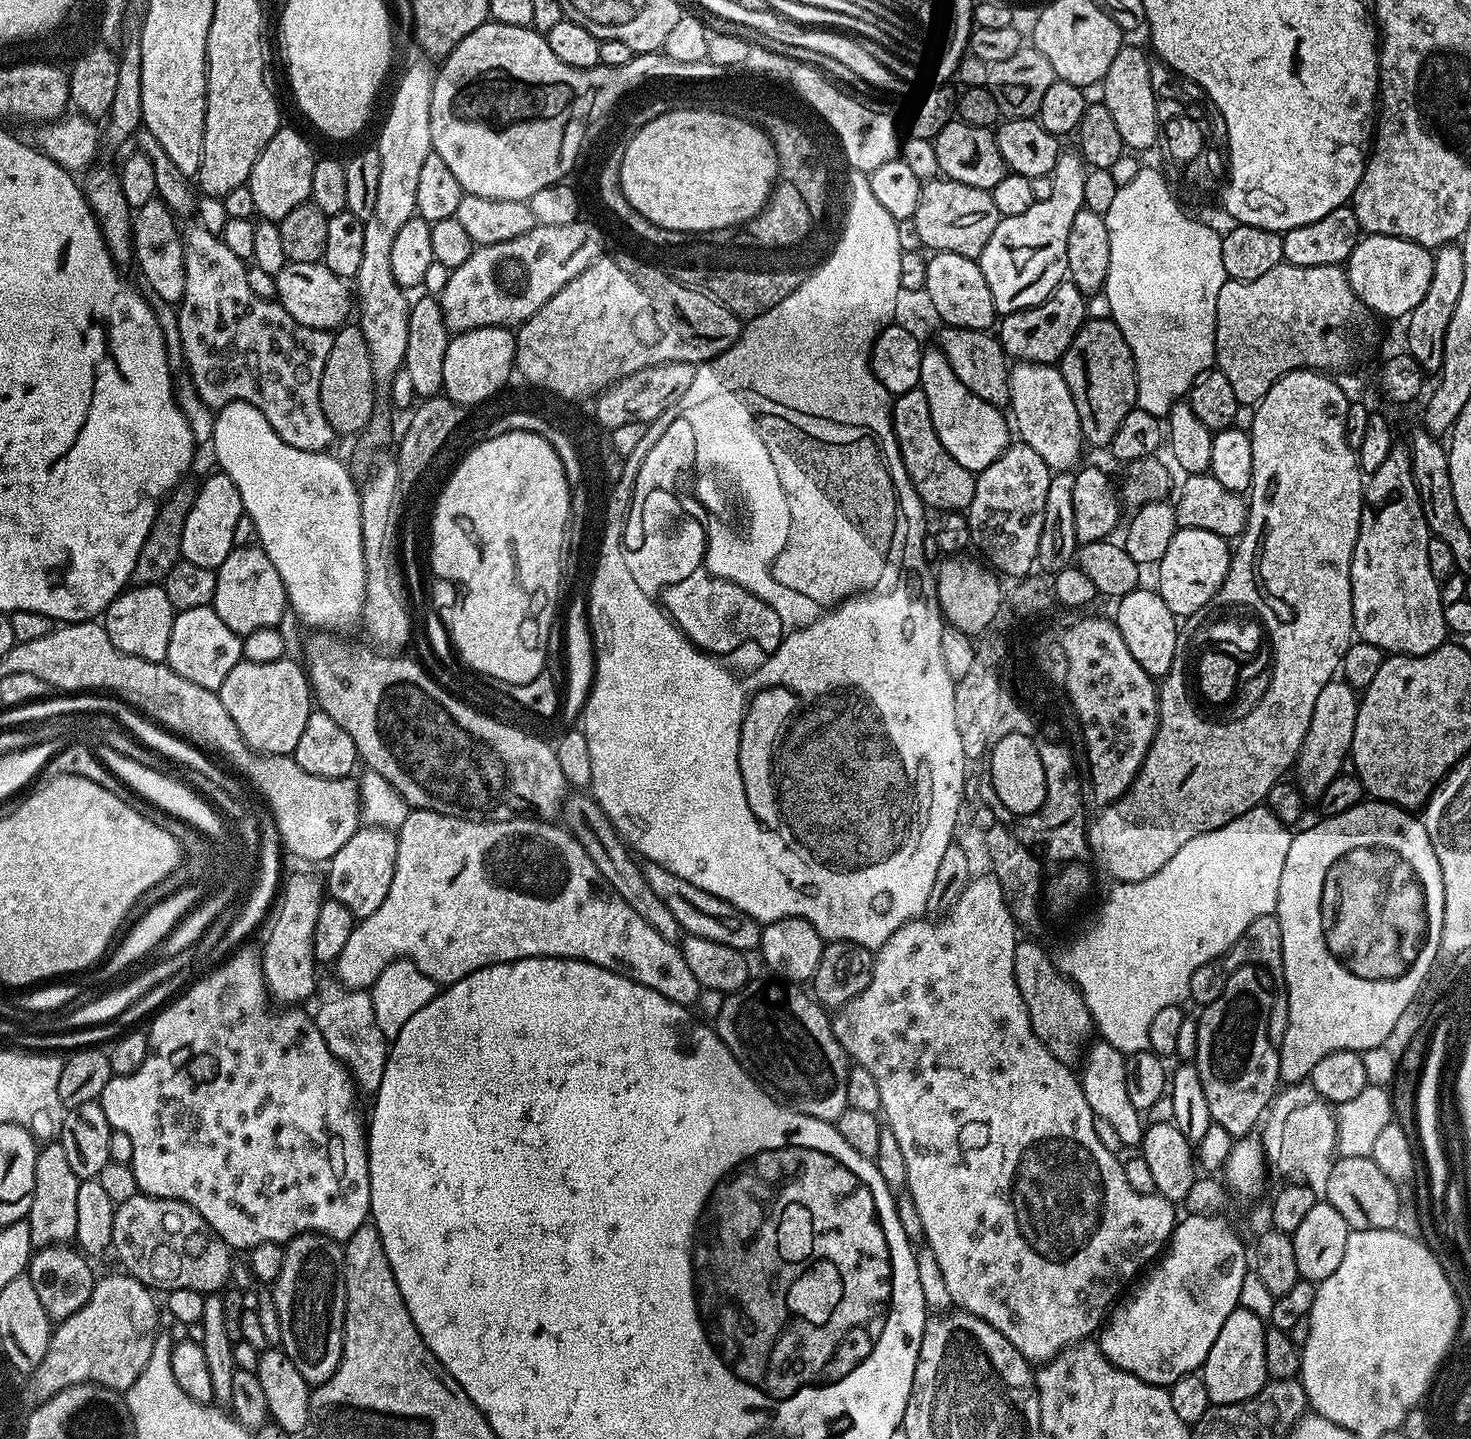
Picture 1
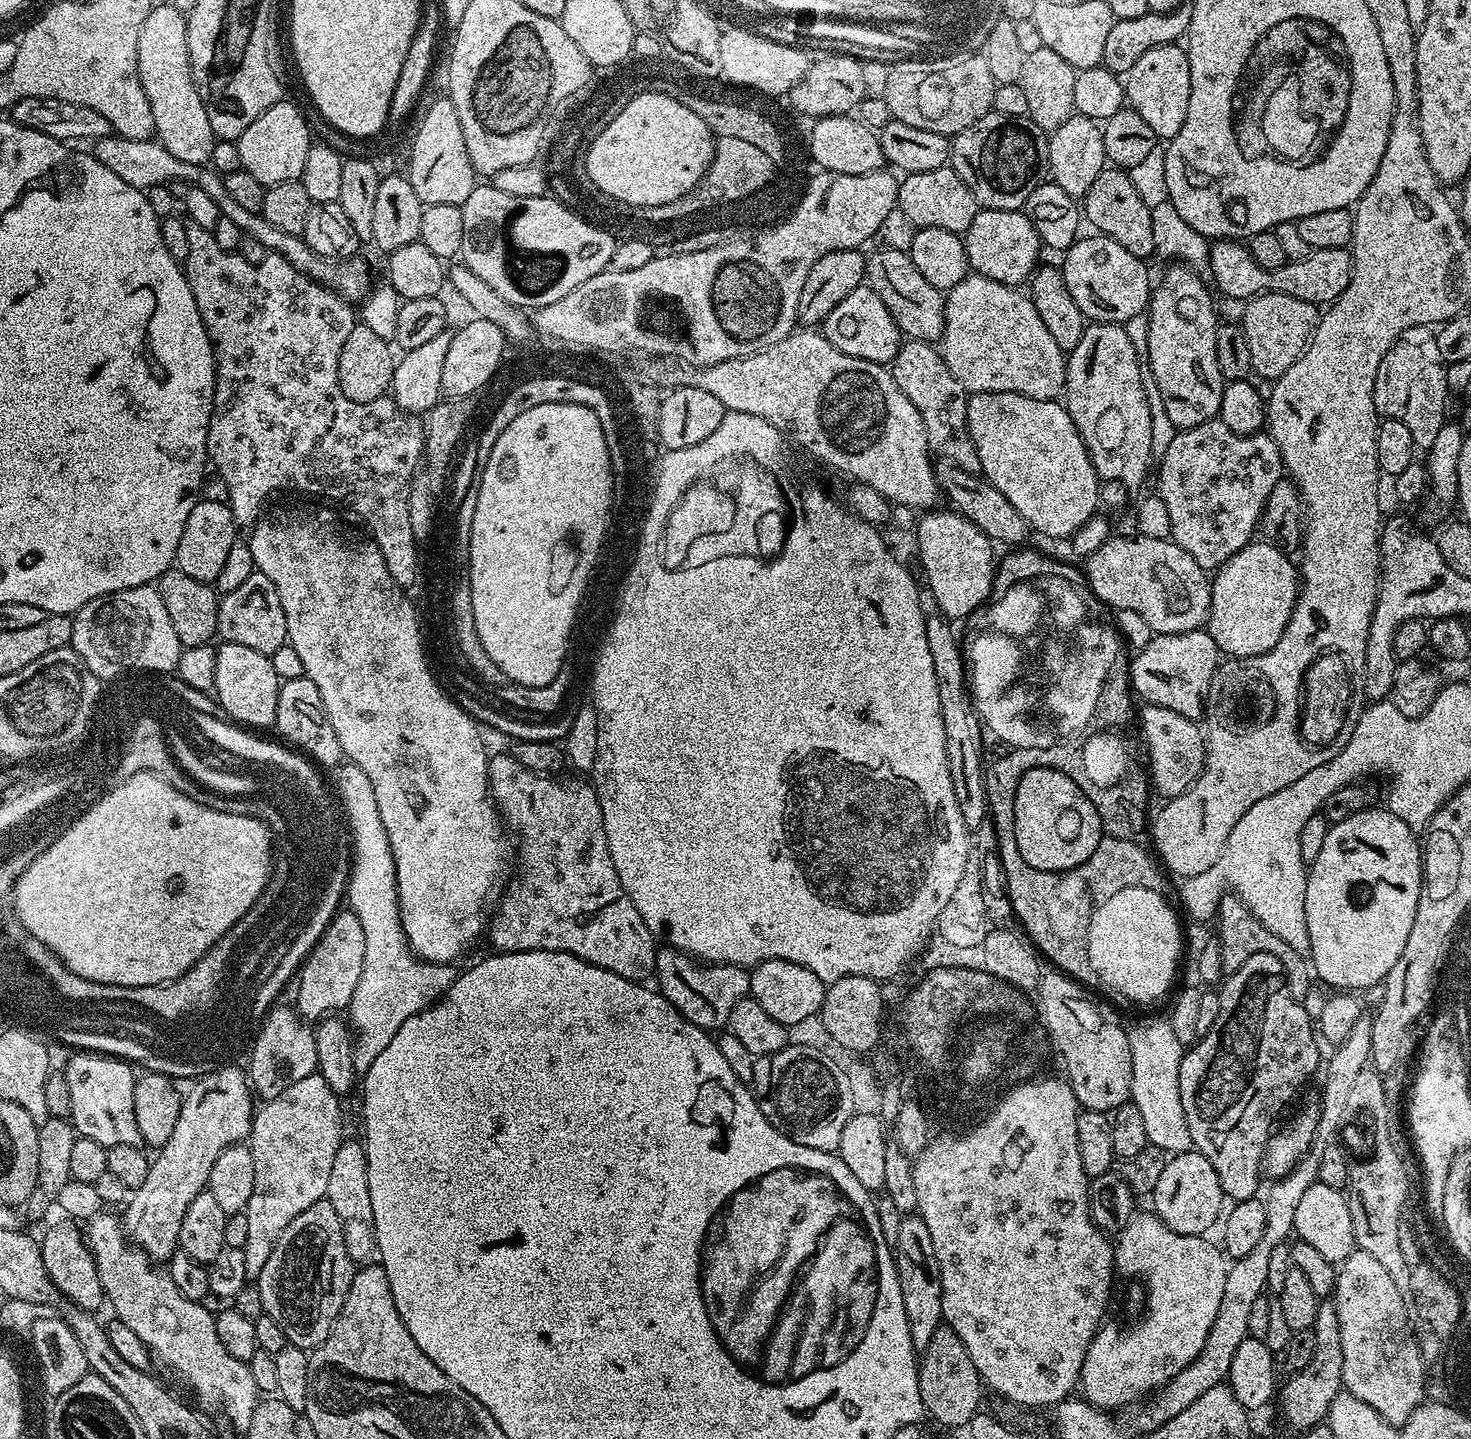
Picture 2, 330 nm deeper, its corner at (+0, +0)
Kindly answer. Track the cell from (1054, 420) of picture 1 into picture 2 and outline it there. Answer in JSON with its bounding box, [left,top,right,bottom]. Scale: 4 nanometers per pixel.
[938,274,1066,400]

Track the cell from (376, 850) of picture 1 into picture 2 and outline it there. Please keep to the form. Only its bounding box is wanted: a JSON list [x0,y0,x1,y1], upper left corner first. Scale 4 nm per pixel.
[294,910,366,1022]

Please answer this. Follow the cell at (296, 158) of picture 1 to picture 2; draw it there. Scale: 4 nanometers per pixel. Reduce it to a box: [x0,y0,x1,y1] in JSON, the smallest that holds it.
[236,98,314,186]

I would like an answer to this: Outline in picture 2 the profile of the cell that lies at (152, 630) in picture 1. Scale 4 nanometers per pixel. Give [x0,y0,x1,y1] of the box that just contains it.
[70,584,182,682]

